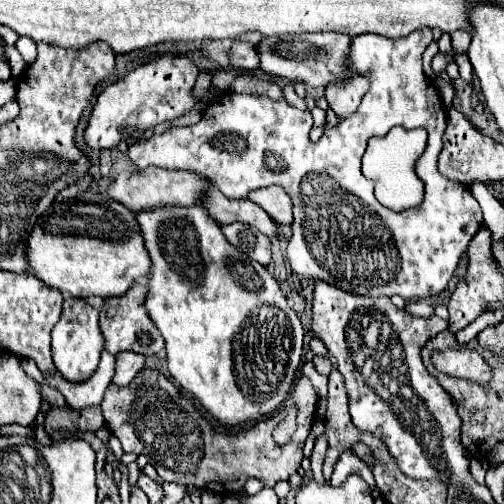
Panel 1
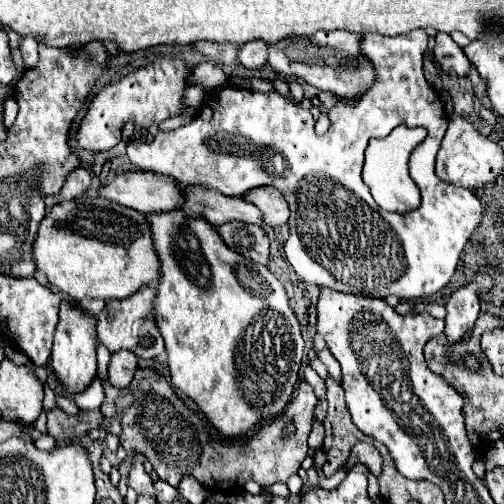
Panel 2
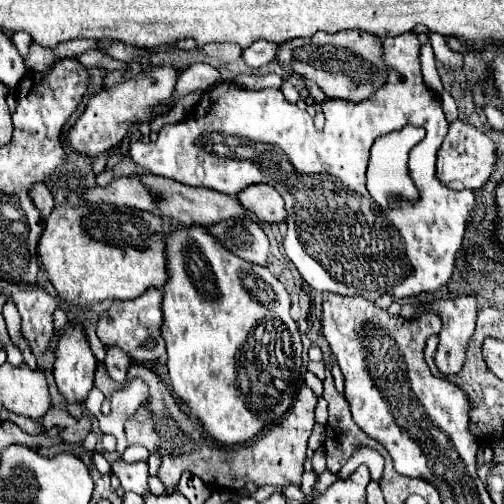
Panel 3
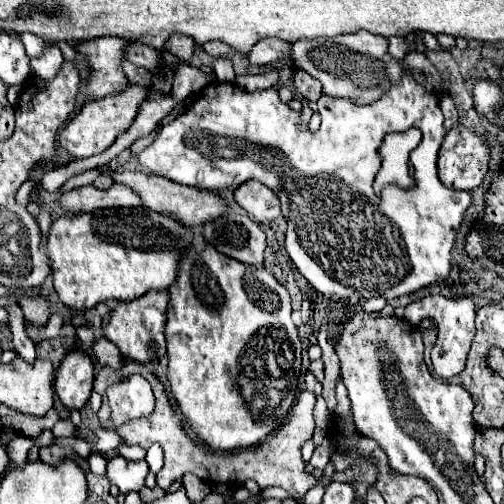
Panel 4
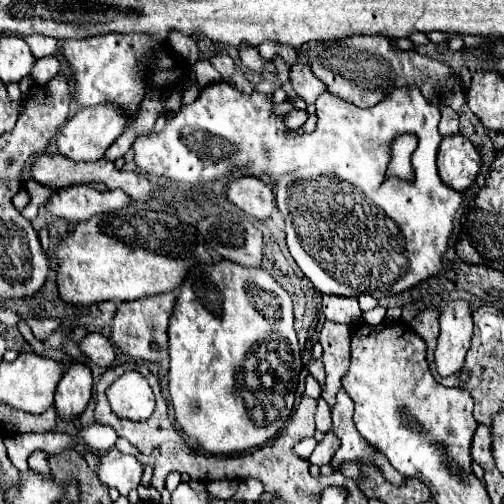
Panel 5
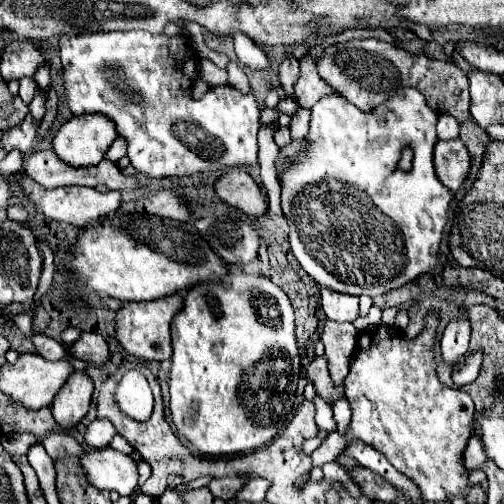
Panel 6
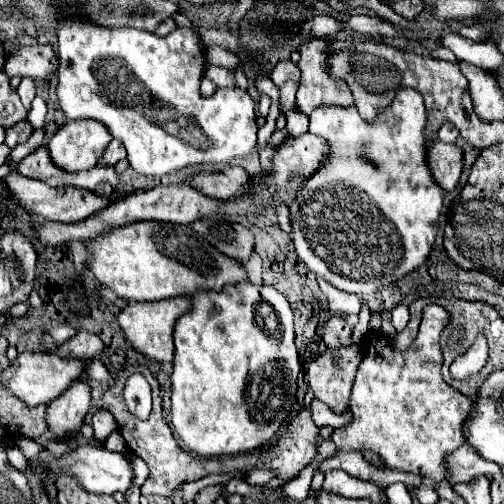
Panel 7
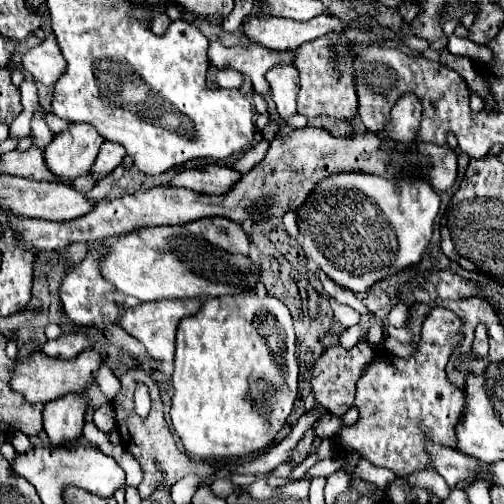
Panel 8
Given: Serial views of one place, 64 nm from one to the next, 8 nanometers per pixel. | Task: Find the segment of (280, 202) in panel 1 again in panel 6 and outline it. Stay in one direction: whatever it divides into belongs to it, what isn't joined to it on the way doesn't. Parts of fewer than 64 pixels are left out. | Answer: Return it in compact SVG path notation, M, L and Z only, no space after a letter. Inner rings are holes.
M234 168L224 172L224 176L214 182L214 192L222 202L240 208L244 214L260 216L266 212L264 194L246 170Z

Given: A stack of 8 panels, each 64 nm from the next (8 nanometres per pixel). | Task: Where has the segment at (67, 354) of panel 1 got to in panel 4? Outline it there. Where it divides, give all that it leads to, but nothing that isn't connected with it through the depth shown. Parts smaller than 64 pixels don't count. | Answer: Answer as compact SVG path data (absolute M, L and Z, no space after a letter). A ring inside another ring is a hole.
M72 350L56 370L54 390L58 400L68 410L80 410L92 392L94 382L94 366L90 356L80 350Z

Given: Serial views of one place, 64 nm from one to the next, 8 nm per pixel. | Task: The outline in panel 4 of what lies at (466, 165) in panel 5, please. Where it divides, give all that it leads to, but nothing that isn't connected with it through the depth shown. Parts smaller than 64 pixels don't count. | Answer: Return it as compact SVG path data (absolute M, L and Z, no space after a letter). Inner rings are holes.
M456 124L450 132L446 132L444 142L438 152L438 178L444 186L452 190L474 190L486 176L490 162L490 148L488 142L468 128Z

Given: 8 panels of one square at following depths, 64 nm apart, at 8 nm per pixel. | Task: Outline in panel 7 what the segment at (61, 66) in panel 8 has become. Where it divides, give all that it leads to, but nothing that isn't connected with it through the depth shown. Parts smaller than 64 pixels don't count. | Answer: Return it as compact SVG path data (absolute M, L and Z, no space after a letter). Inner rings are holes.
M50 44L14 48L4 64L4 72L8 76L30 76L32 80L44 80L44 82L50 82L56 70L58 70L58 58Z

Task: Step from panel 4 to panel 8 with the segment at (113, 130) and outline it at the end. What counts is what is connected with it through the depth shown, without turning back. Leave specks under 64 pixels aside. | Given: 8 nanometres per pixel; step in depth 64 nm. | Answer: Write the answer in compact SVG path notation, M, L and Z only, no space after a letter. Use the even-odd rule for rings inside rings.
M74 124L44 148L46 168L60 180L72 182L90 172L102 142L104 138L88 124Z

